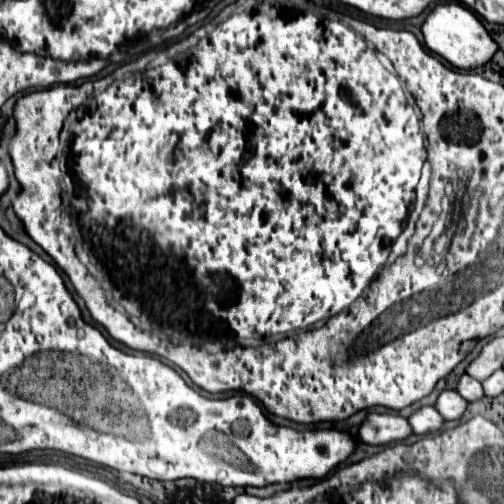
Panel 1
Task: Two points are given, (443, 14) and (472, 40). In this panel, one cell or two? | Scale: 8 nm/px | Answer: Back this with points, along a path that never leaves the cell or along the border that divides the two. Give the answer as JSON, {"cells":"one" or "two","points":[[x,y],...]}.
{"cells":"one","points":[[458,29]]}

